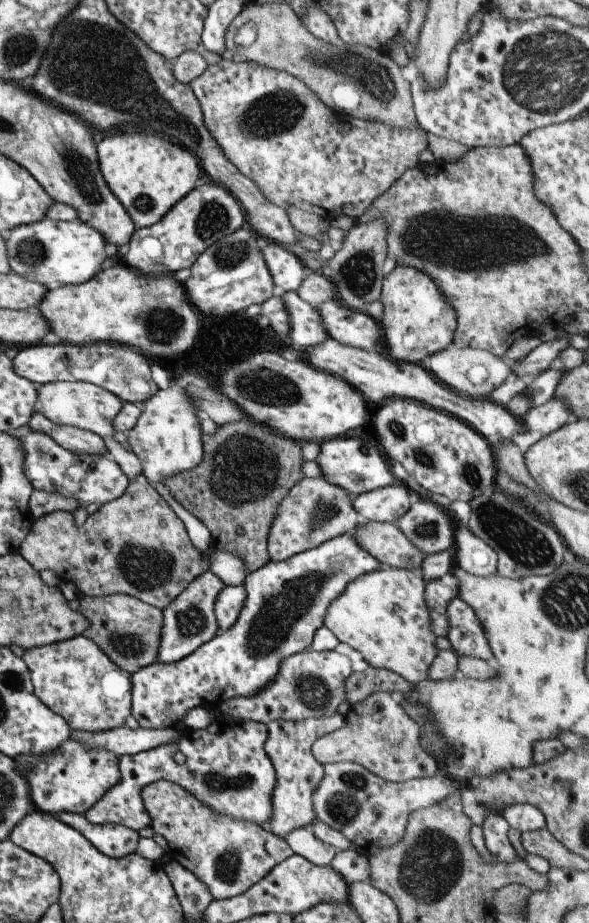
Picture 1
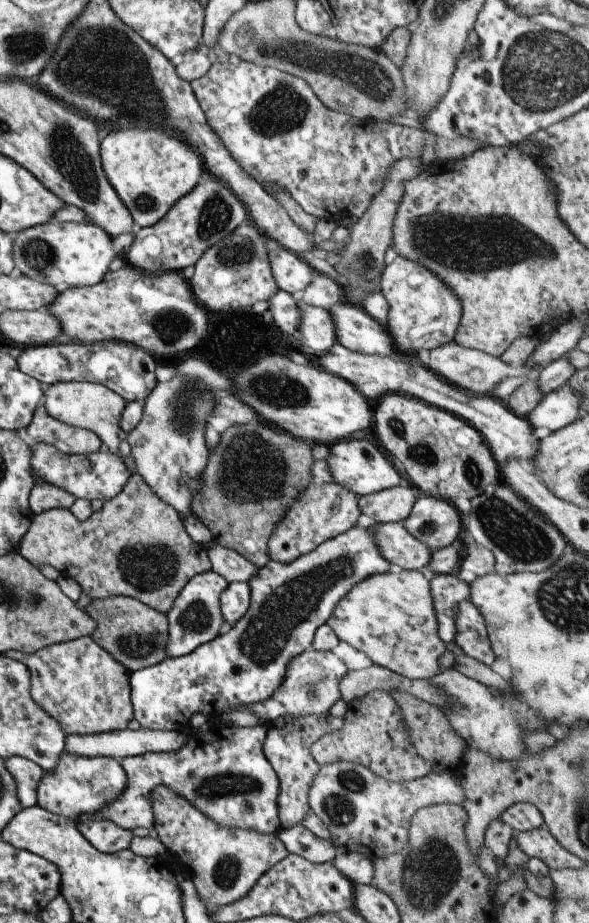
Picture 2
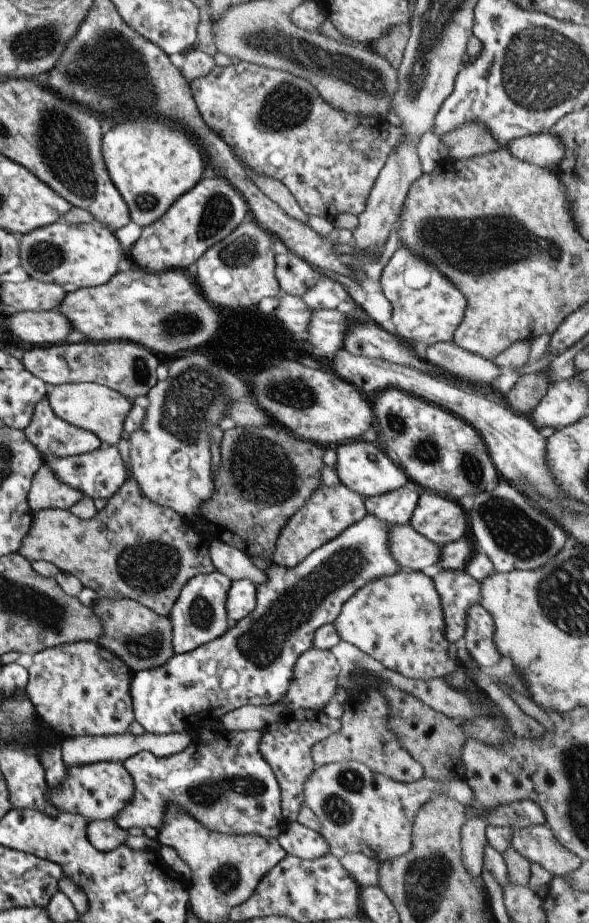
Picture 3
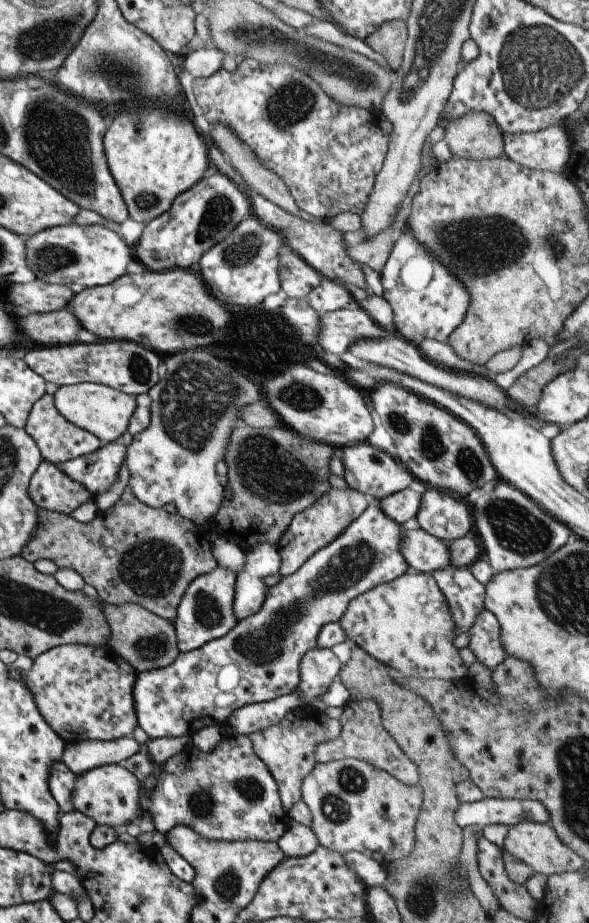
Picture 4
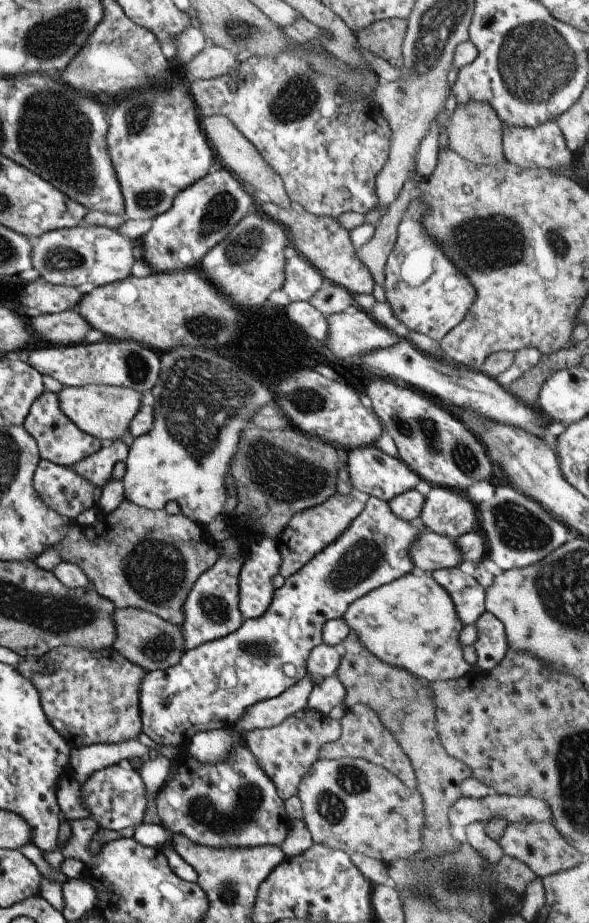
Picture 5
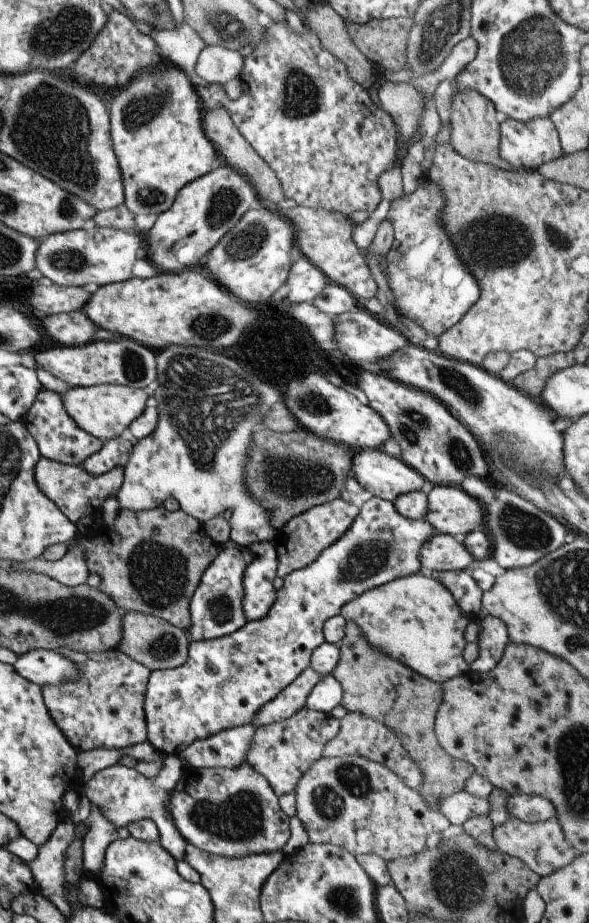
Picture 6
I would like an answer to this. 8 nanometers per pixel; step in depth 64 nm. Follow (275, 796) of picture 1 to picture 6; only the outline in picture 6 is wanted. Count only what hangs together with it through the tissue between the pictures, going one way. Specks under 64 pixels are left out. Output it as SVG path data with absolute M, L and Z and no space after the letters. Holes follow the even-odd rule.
M304 707L292 716L281 721L256 727L252 735L252 744L246 757L246 764L257 772L269 784L273 793L279 797L283 794L294 793L294 788L299 778L307 771L307 768L322 757L324 745L338 734L338 721L330 715L313 713Z

